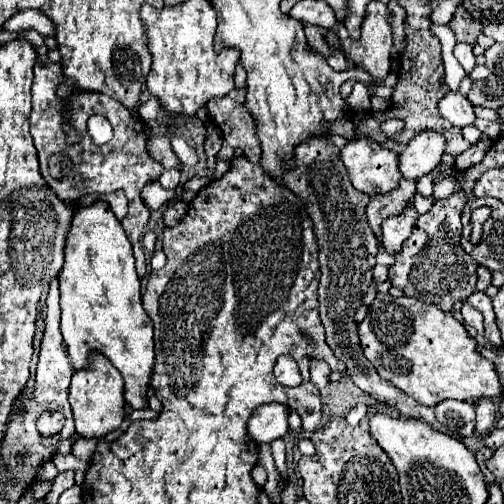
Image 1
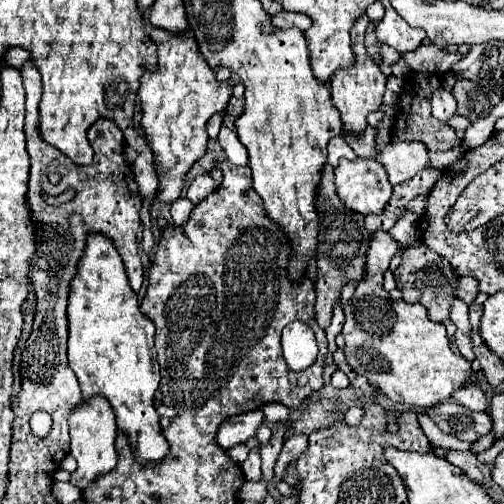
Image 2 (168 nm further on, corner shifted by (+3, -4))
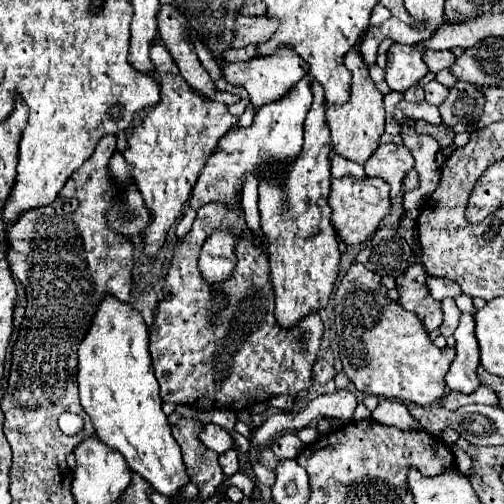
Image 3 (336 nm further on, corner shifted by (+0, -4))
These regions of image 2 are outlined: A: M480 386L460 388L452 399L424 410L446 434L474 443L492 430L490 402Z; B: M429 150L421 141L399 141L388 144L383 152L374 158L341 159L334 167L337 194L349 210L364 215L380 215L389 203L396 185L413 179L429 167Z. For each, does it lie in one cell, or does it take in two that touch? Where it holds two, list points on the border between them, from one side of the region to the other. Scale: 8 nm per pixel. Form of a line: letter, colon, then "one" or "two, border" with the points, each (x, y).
A: two, border (452, 400), (474, 411), (488, 413)
B: two, border (376, 157), (376, 160), (384, 168), (388, 176), (388, 182), (393, 187)

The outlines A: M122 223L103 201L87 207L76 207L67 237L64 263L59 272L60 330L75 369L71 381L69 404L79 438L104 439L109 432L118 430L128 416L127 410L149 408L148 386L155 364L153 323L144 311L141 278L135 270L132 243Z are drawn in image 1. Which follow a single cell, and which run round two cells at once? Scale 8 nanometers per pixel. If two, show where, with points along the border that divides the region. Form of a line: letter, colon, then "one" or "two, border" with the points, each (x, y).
A: two, border (75, 371), (88, 366), (90, 357), (95, 352), (101, 354), (121, 376), (126, 410)

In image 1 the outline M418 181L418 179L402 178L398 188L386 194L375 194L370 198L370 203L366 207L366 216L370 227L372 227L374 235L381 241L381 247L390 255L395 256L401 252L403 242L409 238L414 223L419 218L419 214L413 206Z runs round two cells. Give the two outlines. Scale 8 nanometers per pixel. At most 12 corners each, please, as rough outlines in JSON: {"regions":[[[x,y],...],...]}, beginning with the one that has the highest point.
{"regions":[[[418,179],[400,180],[398,188],[375,194],[366,207],[374,235],[381,224],[413,205]],[[411,205],[381,224],[381,247],[399,254],[418,218]]]}

